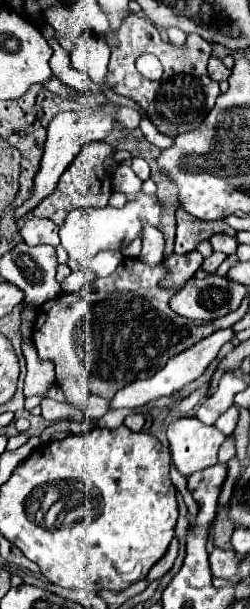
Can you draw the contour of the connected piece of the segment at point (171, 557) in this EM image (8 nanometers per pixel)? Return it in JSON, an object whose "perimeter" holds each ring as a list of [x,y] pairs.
{"perimeter":[[[174,538],[174,540],[172,540],[172,544],[170,544],[170,548],[168,548],[168,552],[166,552],[166,556],[164,556],[156,566],[152,566],[152,570],[148,572],[146,582],[154,582],[154,580],[162,578],[162,576],[172,568],[172,564],[174,564],[174,560],[176,560],[176,556],[178,556],[178,540]]]}

